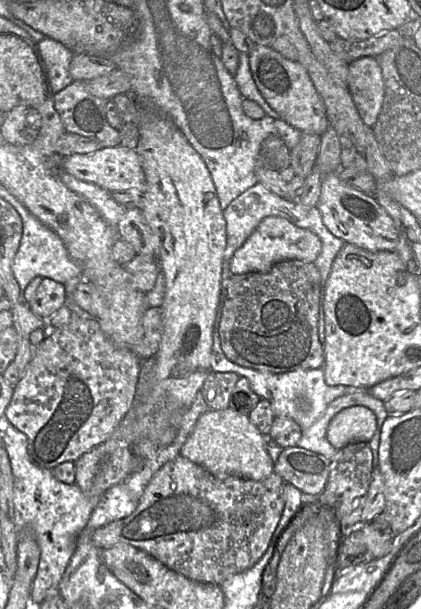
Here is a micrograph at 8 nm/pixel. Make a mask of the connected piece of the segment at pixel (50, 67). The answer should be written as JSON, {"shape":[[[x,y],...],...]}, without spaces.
{"shape":[[[45,35],[44,39],[38,43],[38,50],[46,68],[52,91],[56,94],[72,84],[74,79],[70,75],[69,67],[74,52]]]}

